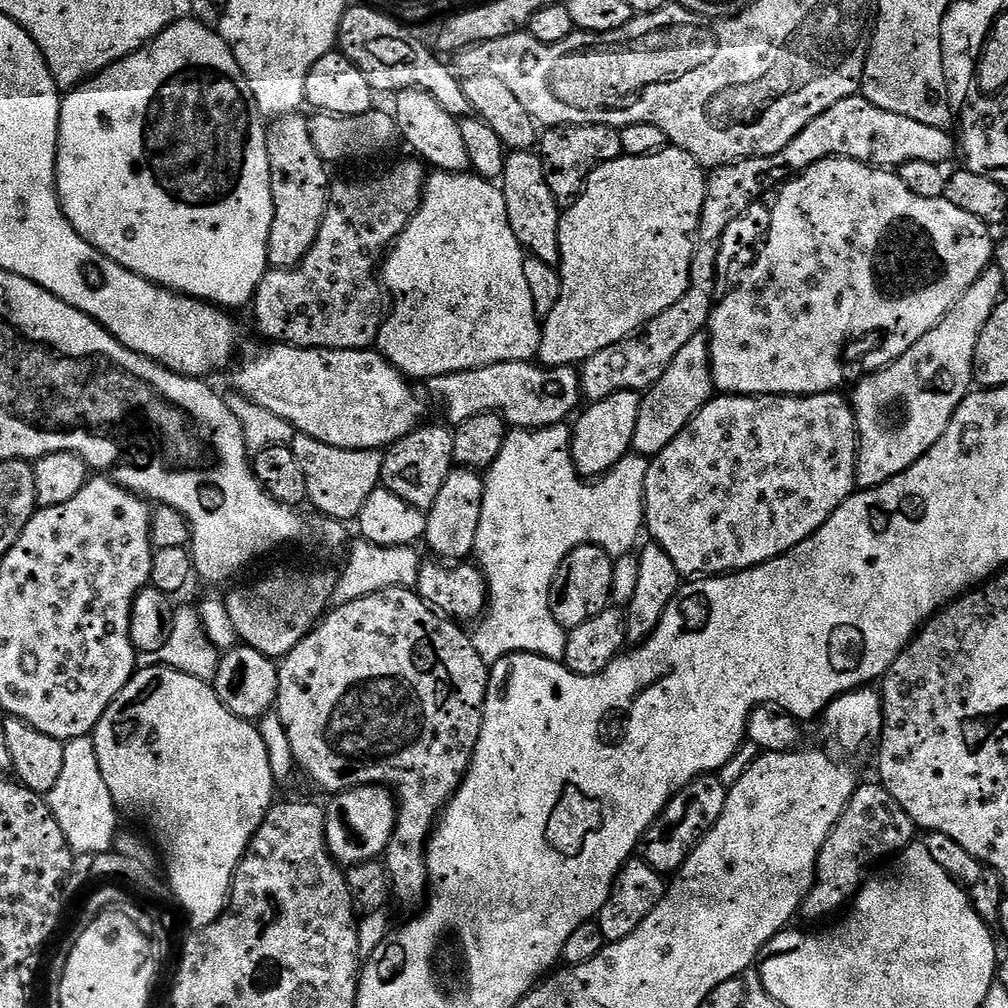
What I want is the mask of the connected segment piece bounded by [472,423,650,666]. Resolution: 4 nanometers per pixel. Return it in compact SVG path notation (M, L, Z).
M567 423L555 424L549 428L509 431L506 442L502 446L502 454L498 454L498 458L494 461L492 467L487 469L484 476L482 518L478 522L478 538L476 539L476 550L474 553L475 563L478 565L480 571L484 573L484 577L488 583L488 606L486 609L486 618L481 619L475 625L475 628L477 628L472 636L472 645L476 647L478 654L484 659L485 664L491 666L497 660L501 660L504 656L509 656L515 652L529 652L530 654L545 656L551 660L563 661L566 654L566 635L558 634L556 636L558 625L554 614L550 610L550 594L552 593L554 578L558 574L558 570L562 566L564 559L578 546L593 544L608 553L609 556L617 558L631 553L641 543L640 532L642 536L646 528L644 522L644 483L646 482L649 463L650 460L647 456L629 454L622 457L603 476L599 478L585 478L581 476L579 470L576 469L576 463L572 460L572 428Z

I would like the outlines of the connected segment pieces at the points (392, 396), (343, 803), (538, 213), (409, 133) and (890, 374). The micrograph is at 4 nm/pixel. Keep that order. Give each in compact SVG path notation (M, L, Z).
M273 343L265 352L238 364L231 369L233 393L285 419L299 435L318 438L326 446L384 450L421 423L420 400L412 393L409 377L376 350L296 348Z
M378 784L365 788L351 788L348 792L338 792L326 804L326 842L336 863L341 866L361 864L367 860L383 857L388 851L388 843L396 829L398 800L389 789Z
M509 151L502 177L502 191L506 198L510 230L514 230L514 238L518 238L525 253L533 260L541 260L553 266L559 265L562 208L556 203L554 194L550 194L544 164L535 151Z
M407 88L405 92L395 93L397 133L413 148L415 155L419 157L425 165L442 172L463 172L469 171L468 155L466 145L462 142L462 130L460 120L457 117L446 114L438 102L429 92L423 92L417 88Z
M989 266L958 298L958 302L930 330L930 334L922 334L906 354L892 360L884 368L869 371L869 376L864 376L856 384L856 389L850 392L852 413L856 415L856 434L858 437L858 451L856 453L856 483L861 489L878 488L880 485L892 480L898 474L910 470L918 458L922 458L946 434L950 422L954 418L954 410L962 403L973 387L972 363L974 362L974 346L978 346L978 334L982 334L982 326L990 319L990 314L1005 299L1006 281L1002 278L1002 270Z

